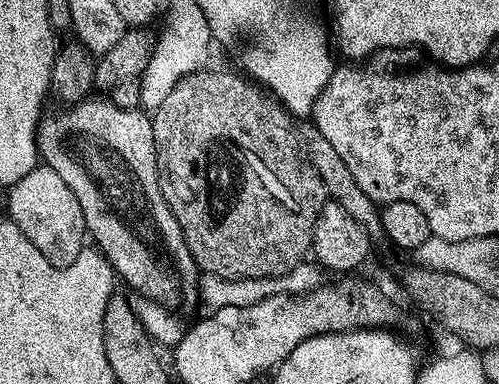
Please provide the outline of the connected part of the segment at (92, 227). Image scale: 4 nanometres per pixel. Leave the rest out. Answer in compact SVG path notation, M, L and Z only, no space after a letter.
M87 98L81 100L79 104L59 107L59 112L43 115L38 121L38 155L41 163L51 167L57 174L60 174L65 185L69 186L76 199L80 202L80 207L83 210L84 222L89 239L93 241L99 252L110 261L114 267L115 273L119 277L122 276L139 292L140 295L146 296L147 301L157 302L163 308L171 310L179 310L178 308L190 308L194 303L199 303L200 300L200 269L198 263L194 261L194 256L188 250L184 234L180 230L180 222L176 222L176 218L172 214L172 210L168 206L168 202L162 193L162 187L158 185L158 159L156 158L156 142L154 141L154 122L149 115L146 116L142 110L138 108L121 108L116 106L108 98L102 100L94 100L95 98Z

